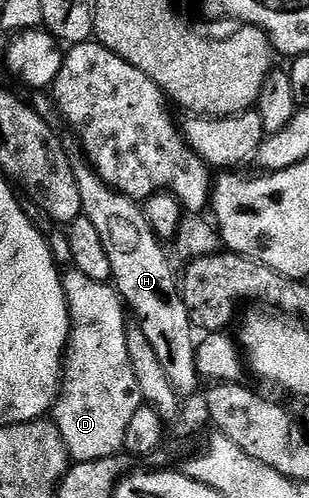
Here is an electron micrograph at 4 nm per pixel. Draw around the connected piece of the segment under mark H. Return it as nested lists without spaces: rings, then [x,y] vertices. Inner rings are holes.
[[[73,152],[70,160],[78,195],[82,195],[83,216],[94,223],[94,228],[102,239],[102,247],[106,247],[116,292],[120,294],[120,299],[130,310],[131,316],[133,313],[138,320],[144,321],[137,321],[138,327],[146,335],[150,347],[154,347],[166,371],[166,379],[170,379],[176,392],[181,395],[194,392],[196,381],[198,382],[197,342],[192,341],[192,320],[188,318],[186,303],[182,303],[180,298],[177,270],[172,270],[172,265],[160,246],[163,245],[161,238],[150,227],[143,208],[132,198],[111,189],[89,165],[83,152]]]

